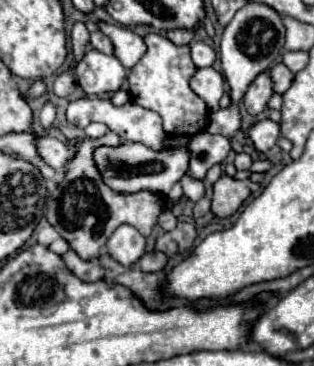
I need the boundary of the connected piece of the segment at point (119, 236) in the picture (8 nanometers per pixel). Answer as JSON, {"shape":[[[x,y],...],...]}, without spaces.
{"shape":[[[128,224],[118,226],[106,244],[106,252],[124,266],[136,264],[144,254],[144,248],[146,238],[134,226]]]}

